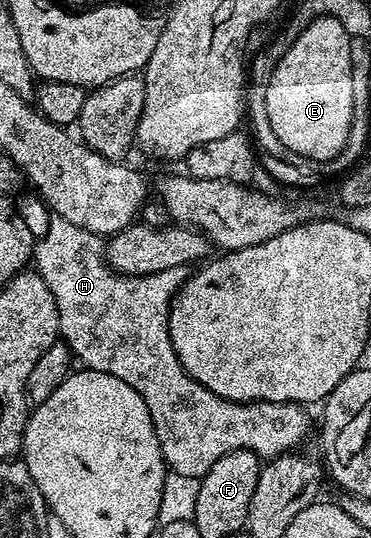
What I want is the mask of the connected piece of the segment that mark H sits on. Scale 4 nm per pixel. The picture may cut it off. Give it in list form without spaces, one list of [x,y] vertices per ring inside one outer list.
[[[54,216],[51,221],[50,233],[35,243],[32,264],[40,278],[48,282],[52,298],[56,298],[61,339],[77,359],[79,356],[86,363],[83,365],[89,371],[112,374],[120,378],[120,382],[128,382],[128,386],[132,386],[132,390],[144,398],[148,414],[152,414],[152,426],[169,471],[200,478],[232,450],[248,450],[260,458],[273,458],[297,449],[294,447],[310,432],[310,416],[306,413],[309,411],[303,405],[263,400],[241,404],[235,400],[225,400],[212,394],[212,390],[196,382],[196,378],[184,370],[170,337],[170,304],[174,295],[182,289],[182,283],[192,275],[189,267],[160,270],[147,276],[124,276],[106,263],[103,237],[80,226],[72,226],[72,222],[59,216]]]

